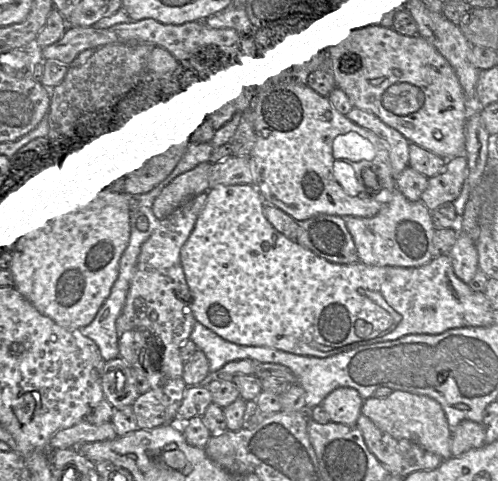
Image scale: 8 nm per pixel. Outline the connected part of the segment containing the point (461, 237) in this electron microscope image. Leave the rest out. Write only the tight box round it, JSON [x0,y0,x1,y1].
[447,232,479,284]

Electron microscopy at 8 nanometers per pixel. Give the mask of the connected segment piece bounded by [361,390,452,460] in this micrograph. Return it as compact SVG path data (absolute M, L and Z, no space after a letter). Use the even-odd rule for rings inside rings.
M394 390L386 398L370 397L364 400L361 414L370 418L381 430L397 439L407 439L425 450L435 453L443 460L452 457L451 434L447 418L441 405L426 395Z

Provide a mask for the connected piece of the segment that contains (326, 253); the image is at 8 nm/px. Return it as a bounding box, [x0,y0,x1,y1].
[296,214,359,264]

